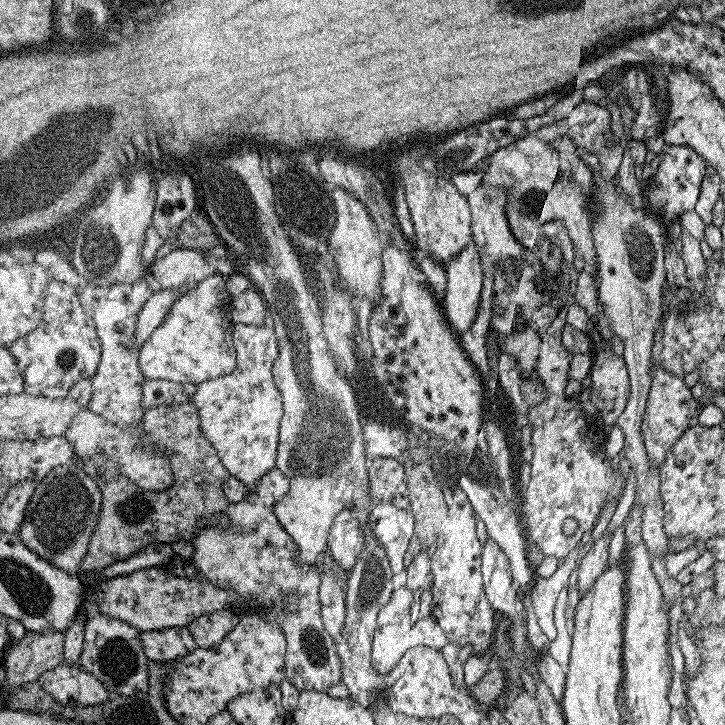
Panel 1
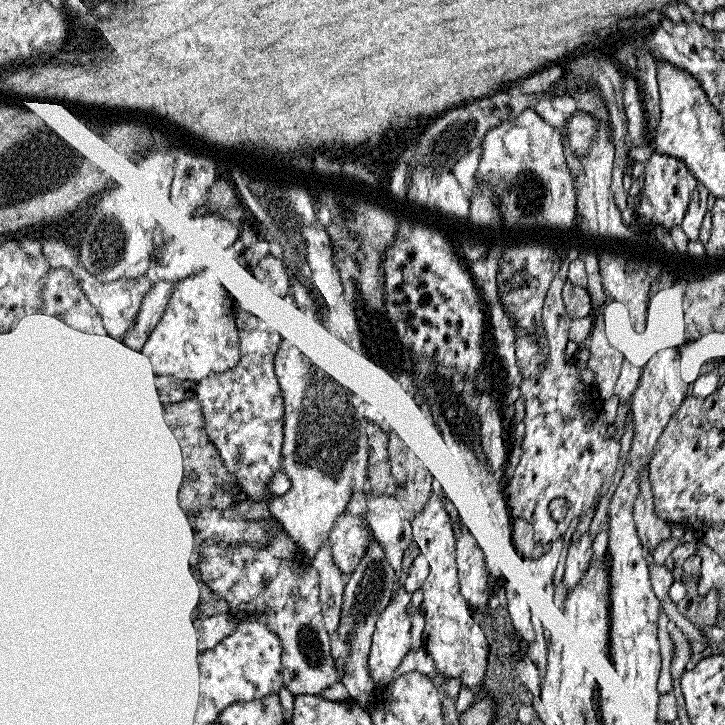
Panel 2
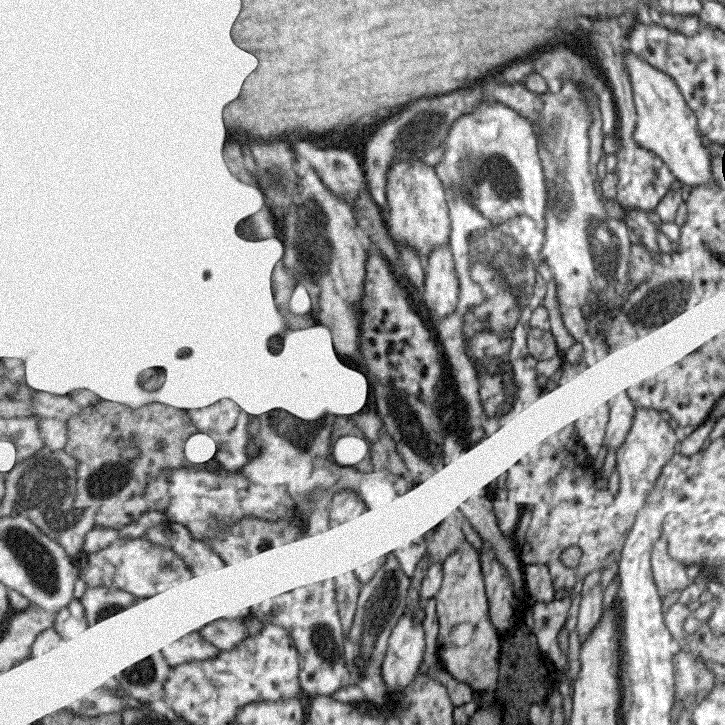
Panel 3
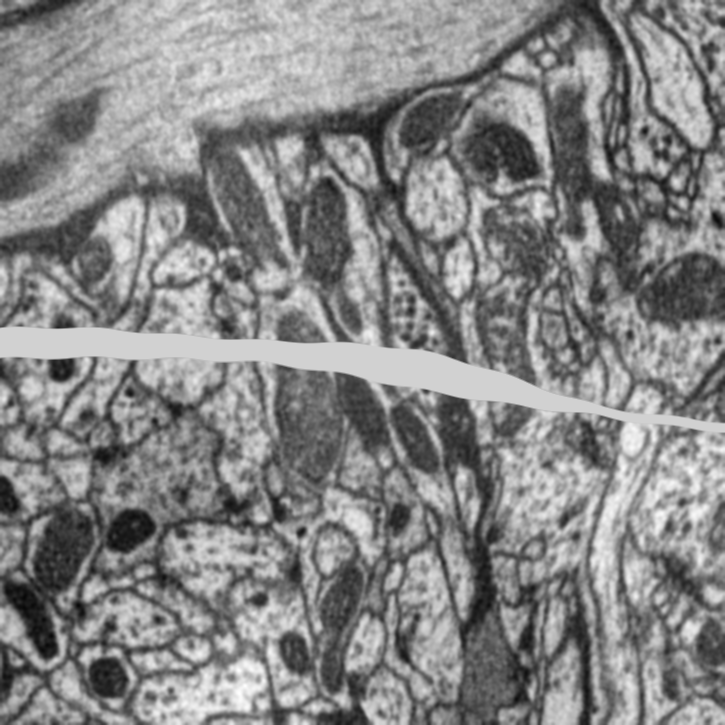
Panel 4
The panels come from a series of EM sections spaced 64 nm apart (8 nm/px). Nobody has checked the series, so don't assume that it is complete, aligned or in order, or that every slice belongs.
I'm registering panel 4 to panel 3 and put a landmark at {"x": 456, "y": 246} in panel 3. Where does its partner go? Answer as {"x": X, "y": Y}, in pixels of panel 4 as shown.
{"x": 474, "y": 223}

